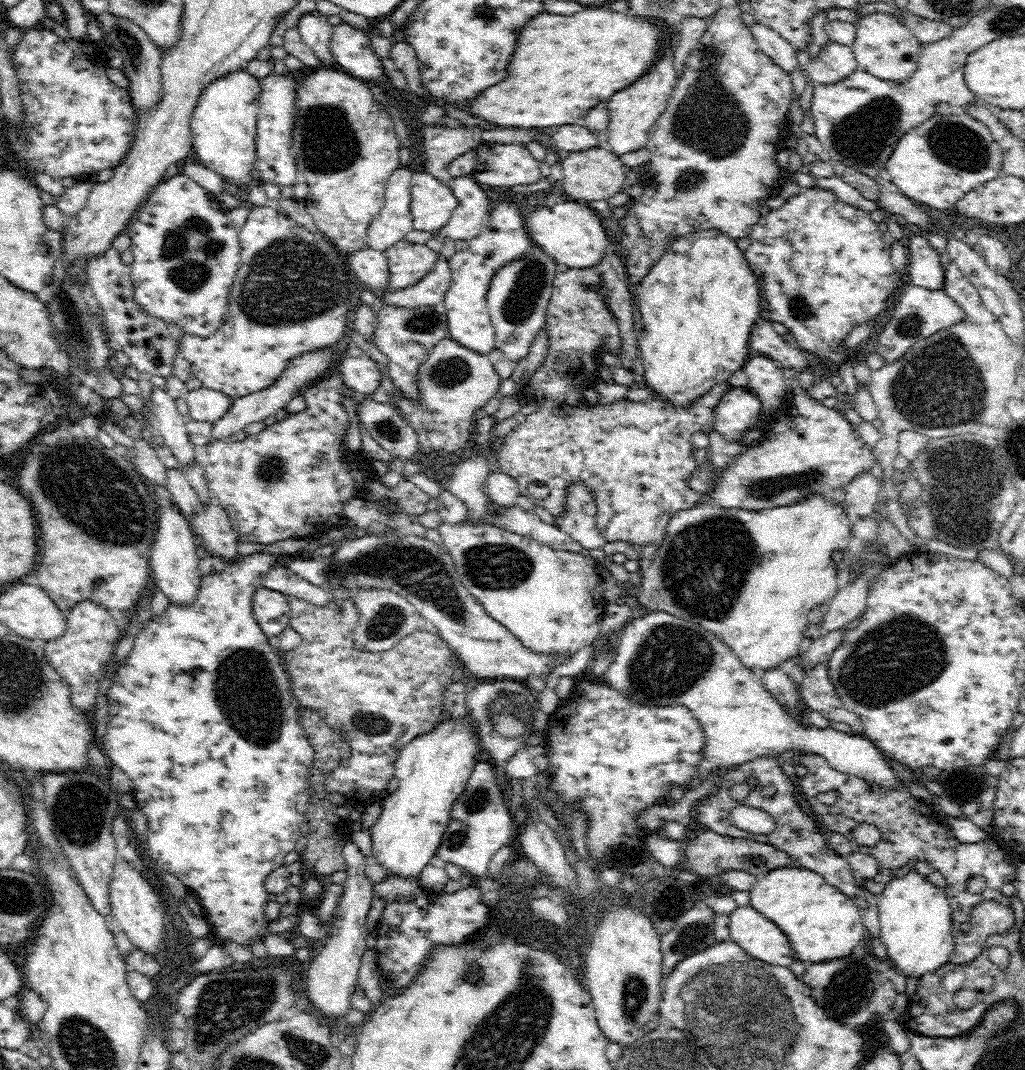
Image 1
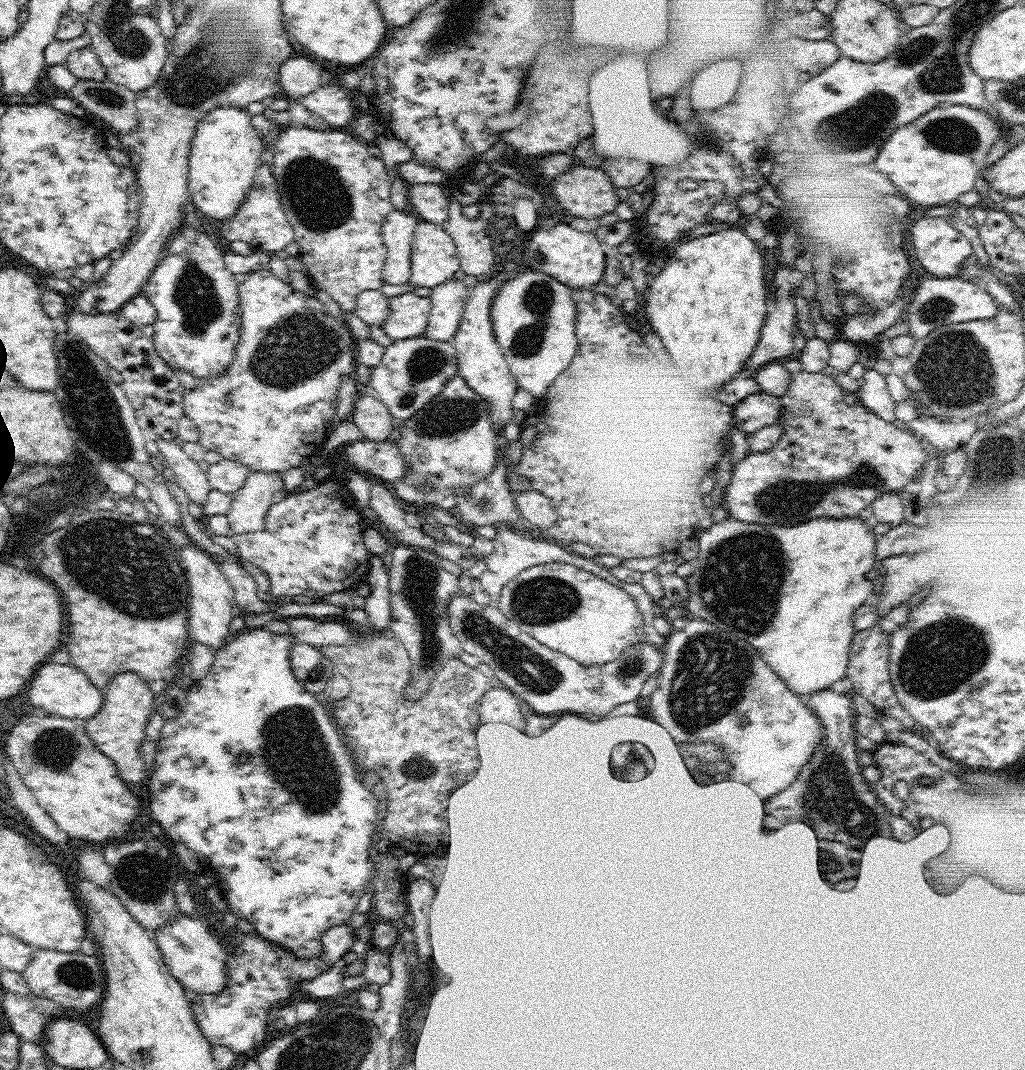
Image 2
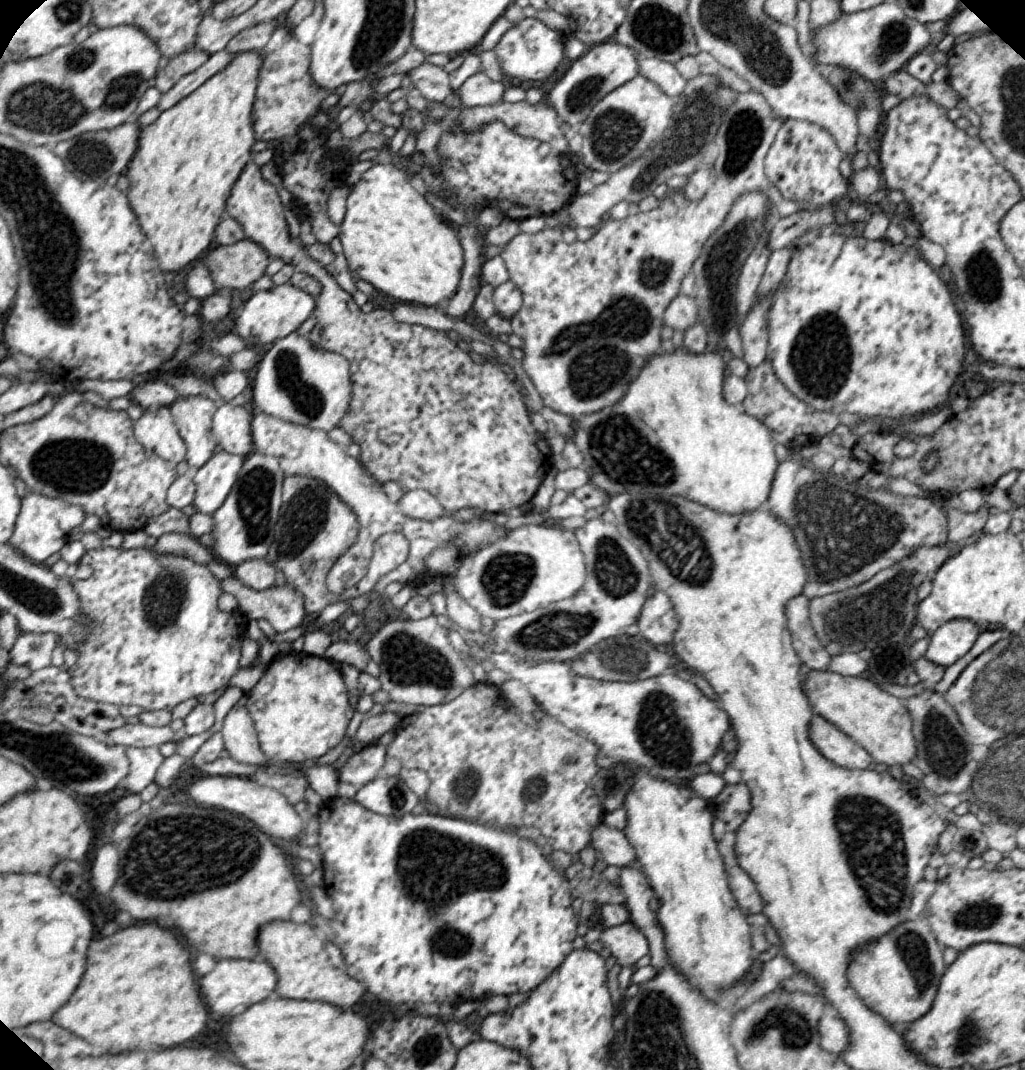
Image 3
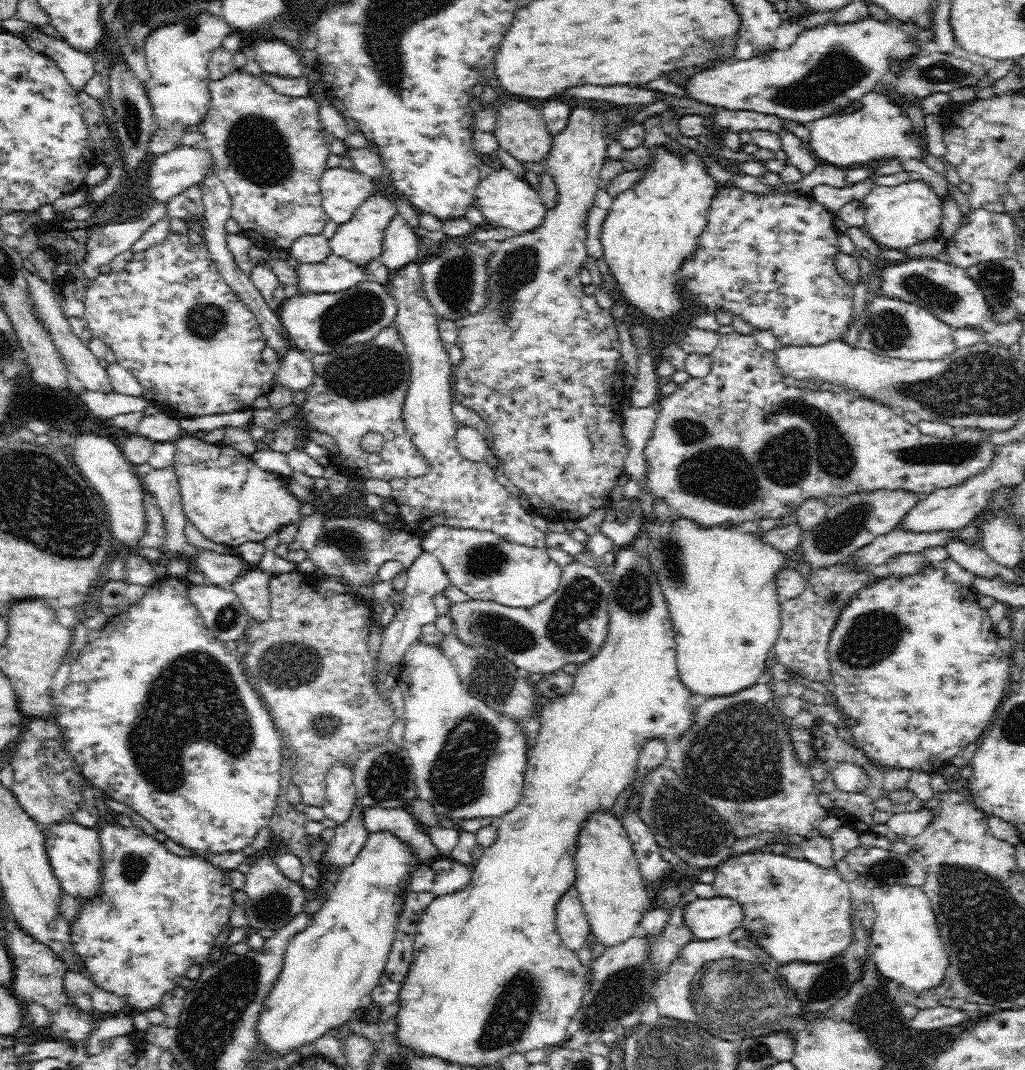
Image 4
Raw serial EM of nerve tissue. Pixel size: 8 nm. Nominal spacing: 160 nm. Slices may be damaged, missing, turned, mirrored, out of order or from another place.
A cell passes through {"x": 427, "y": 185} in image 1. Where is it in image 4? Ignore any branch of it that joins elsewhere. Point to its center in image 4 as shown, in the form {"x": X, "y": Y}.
{"x": 360, "y": 240}

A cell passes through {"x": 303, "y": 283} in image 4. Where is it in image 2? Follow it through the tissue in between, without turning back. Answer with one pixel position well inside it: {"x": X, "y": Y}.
{"x": 408, "y": 317}

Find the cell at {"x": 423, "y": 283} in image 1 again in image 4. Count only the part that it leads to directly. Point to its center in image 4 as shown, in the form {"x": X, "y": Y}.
{"x": 401, "y": 244}

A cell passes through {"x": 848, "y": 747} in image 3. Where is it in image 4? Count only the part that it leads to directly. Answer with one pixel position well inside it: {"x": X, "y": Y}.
{"x": 572, "y": 921}

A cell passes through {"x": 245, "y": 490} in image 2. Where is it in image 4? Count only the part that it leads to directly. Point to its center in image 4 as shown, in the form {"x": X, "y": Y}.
{"x": 164, "y": 485}

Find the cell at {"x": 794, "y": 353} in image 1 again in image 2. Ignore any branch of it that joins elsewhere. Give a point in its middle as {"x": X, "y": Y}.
{"x": 776, "y": 342}

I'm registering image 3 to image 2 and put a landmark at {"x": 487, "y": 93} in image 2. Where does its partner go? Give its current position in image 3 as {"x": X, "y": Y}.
{"x": 113, "y": 273}

